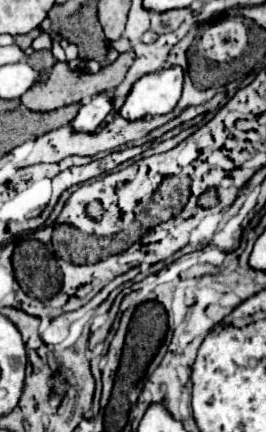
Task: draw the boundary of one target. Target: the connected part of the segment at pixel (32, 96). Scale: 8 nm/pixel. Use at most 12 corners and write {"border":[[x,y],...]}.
{"border":[[121,53],[97,75],[55,63],[19,103],[45,113],[117,87],[135,61]]}

